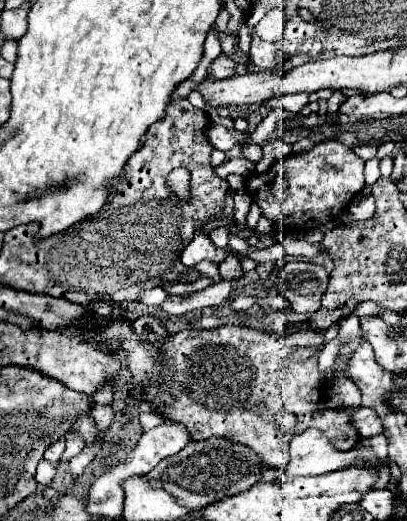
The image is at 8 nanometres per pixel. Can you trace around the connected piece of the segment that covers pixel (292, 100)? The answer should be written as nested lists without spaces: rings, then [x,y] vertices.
[[[301,93],[274,97],[264,101],[262,105],[265,105],[267,108],[281,107],[286,111],[294,113],[295,115],[301,115],[301,109],[308,103],[308,94]]]

